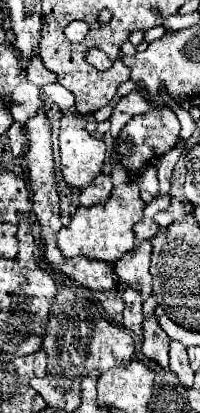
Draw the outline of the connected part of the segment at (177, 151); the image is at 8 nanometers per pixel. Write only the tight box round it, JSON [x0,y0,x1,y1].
[157,142,183,196]

